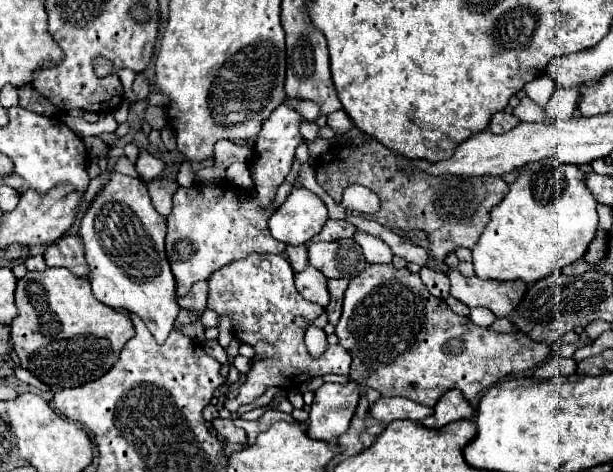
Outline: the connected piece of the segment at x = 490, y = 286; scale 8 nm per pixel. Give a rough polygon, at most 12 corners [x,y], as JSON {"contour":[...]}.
{"contour":[[449,270],[449,294],[505,318],[527,284],[463,276]]}

